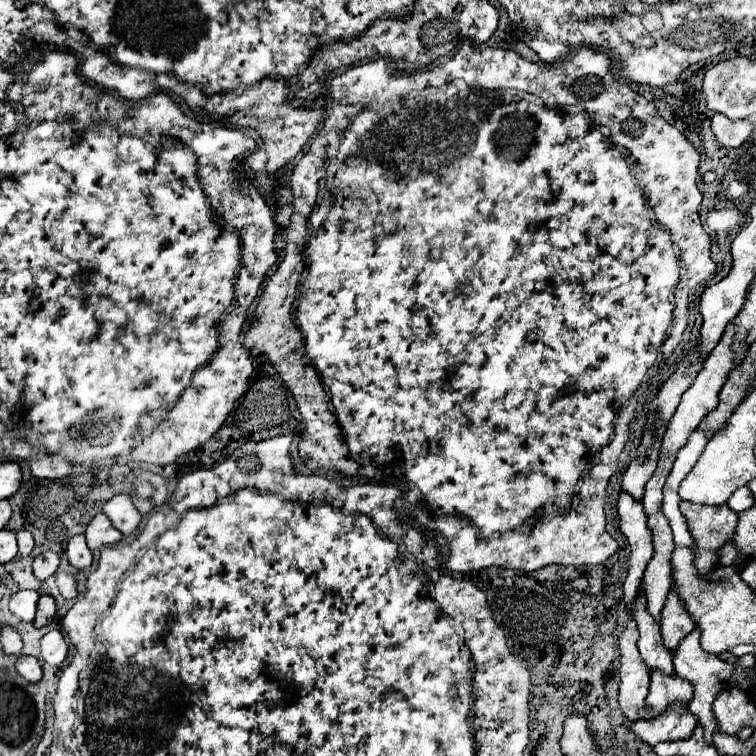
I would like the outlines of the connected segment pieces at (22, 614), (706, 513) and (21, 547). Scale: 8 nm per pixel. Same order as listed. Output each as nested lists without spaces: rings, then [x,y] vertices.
[[[20,590],[10,598],[10,612],[22,622],[32,622],[40,594],[36,590]]]
[[[680,502],[680,512],[684,514],[694,538],[694,566],[698,570],[698,576],[704,576],[718,562],[720,546],[732,540],[738,514],[726,504],[704,506],[692,502]]]
[[[20,530],[20,532],[16,532],[16,536],[18,536],[18,556],[16,558],[24,558],[34,548],[34,538],[28,530]]]

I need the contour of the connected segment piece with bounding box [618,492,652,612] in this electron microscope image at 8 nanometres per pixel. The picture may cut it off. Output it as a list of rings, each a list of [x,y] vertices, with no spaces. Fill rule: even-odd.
[[[620,494],[618,498],[618,514],[620,514],[620,530],[628,538],[630,544],[630,560],[628,560],[628,576],[624,582],[624,604],[628,612],[632,612],[634,600],[638,596],[640,578],[644,574],[646,562],[652,558],[652,534],[646,526],[646,514],[642,504],[630,498],[630,494]]]

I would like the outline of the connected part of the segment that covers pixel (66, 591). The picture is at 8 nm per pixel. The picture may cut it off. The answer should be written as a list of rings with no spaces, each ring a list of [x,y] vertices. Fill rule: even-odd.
[[[56,572],[56,584],[58,584],[60,594],[62,594],[66,600],[72,600],[72,598],[78,596],[76,580],[74,580],[72,574],[68,574],[68,572]]]

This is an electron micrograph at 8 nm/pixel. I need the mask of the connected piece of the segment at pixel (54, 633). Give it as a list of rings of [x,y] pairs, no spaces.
[[[52,628],[44,634],[44,638],[40,640],[40,648],[44,662],[48,662],[50,666],[60,666],[68,656],[68,642],[58,628]]]

